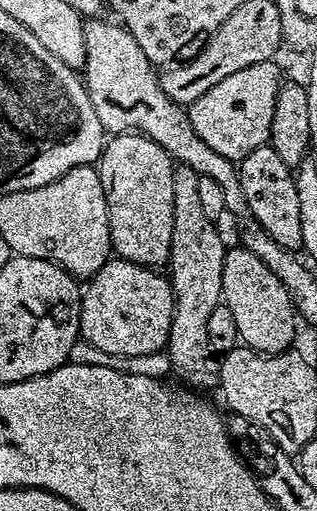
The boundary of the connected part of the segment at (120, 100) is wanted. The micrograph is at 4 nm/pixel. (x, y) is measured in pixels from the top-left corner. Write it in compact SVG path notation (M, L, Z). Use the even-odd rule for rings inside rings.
M92 17L84 24L86 61L82 68L82 78L84 87L88 90L90 105L94 105L94 113L98 113L98 121L102 121L105 132L109 136L139 133L150 137L150 141L162 145L162 149L166 149L166 153L177 164L194 169L199 176L206 175L218 181L218 186L222 188L224 210L229 216L250 216L250 205L246 205L246 193L242 193L237 164L222 157L222 153L214 153L214 149L210 149L210 145L206 145L206 141L198 137L198 133L194 133L187 110L170 97L166 97L166 93L162 93L157 68L146 57L146 53L142 53L142 45L138 45L138 41L134 41L134 37L119 22L111 22L107 23L104 17Z

